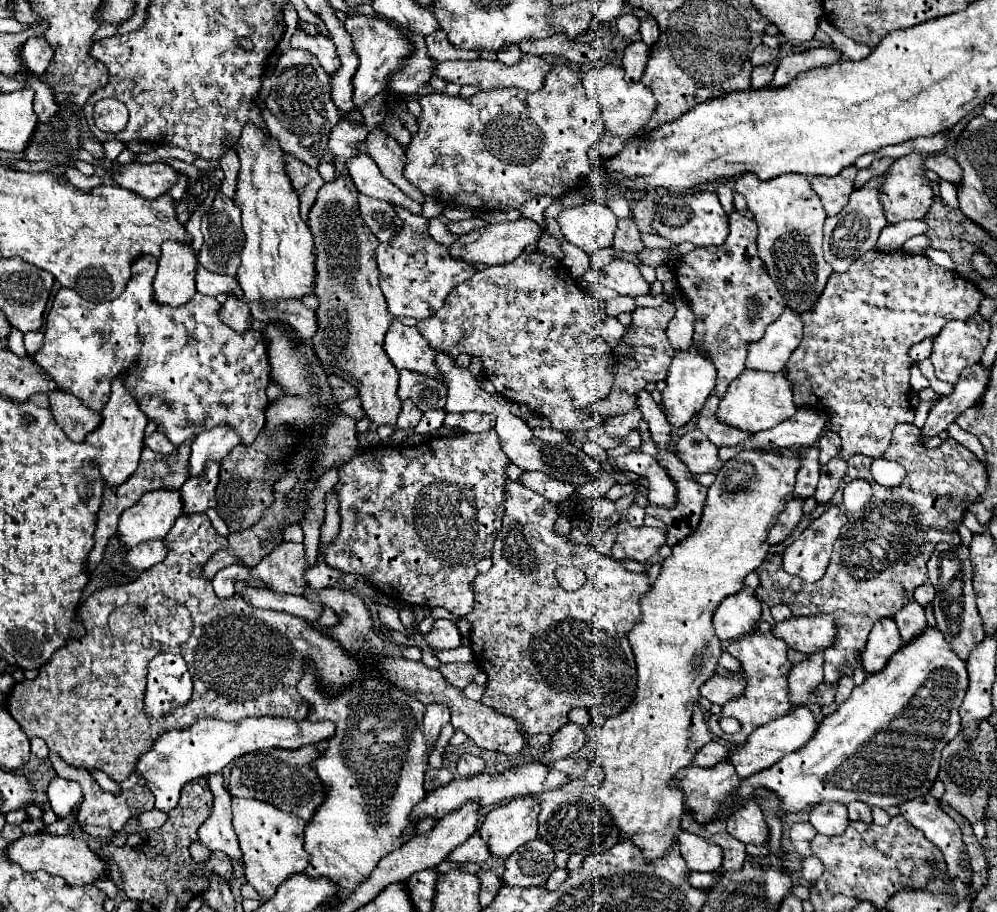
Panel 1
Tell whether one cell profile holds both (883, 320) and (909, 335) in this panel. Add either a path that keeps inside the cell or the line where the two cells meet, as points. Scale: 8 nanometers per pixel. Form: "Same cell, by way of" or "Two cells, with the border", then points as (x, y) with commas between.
Same cell, by way of (898, 321)

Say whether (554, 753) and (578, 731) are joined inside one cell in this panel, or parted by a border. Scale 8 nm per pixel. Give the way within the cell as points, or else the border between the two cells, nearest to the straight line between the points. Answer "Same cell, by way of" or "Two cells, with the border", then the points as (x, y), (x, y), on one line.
Same cell, by way of (568, 738)

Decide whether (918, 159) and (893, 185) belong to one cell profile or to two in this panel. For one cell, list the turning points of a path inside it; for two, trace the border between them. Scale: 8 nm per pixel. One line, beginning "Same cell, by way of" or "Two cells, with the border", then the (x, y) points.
Same cell, by way of (902, 180)

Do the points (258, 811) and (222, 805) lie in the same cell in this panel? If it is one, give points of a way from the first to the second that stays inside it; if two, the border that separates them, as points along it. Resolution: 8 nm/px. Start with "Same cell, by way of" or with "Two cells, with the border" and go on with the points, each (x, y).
Two cells, with the border (231, 797), (231, 803), (233, 808), (233, 827), (236, 831), (236, 834), (238, 835), (239, 845), (242, 849), (243, 854), (242, 870)

